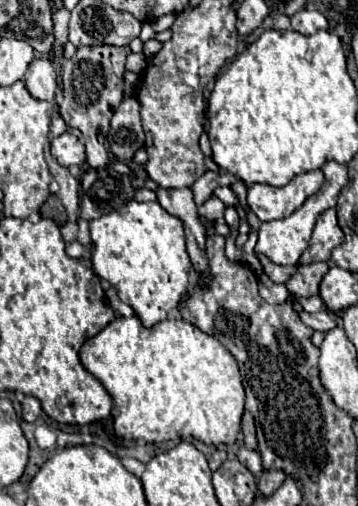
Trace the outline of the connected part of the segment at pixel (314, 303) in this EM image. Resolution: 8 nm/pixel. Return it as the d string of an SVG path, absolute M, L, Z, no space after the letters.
M290 297L292 301L300 301L302 303L302 307L304 307L304 311L308 311L308 313L316 313L316 311L320 311L322 309L322 301L320 301L320 297L310 297L310 299L298 299L298 297Z

